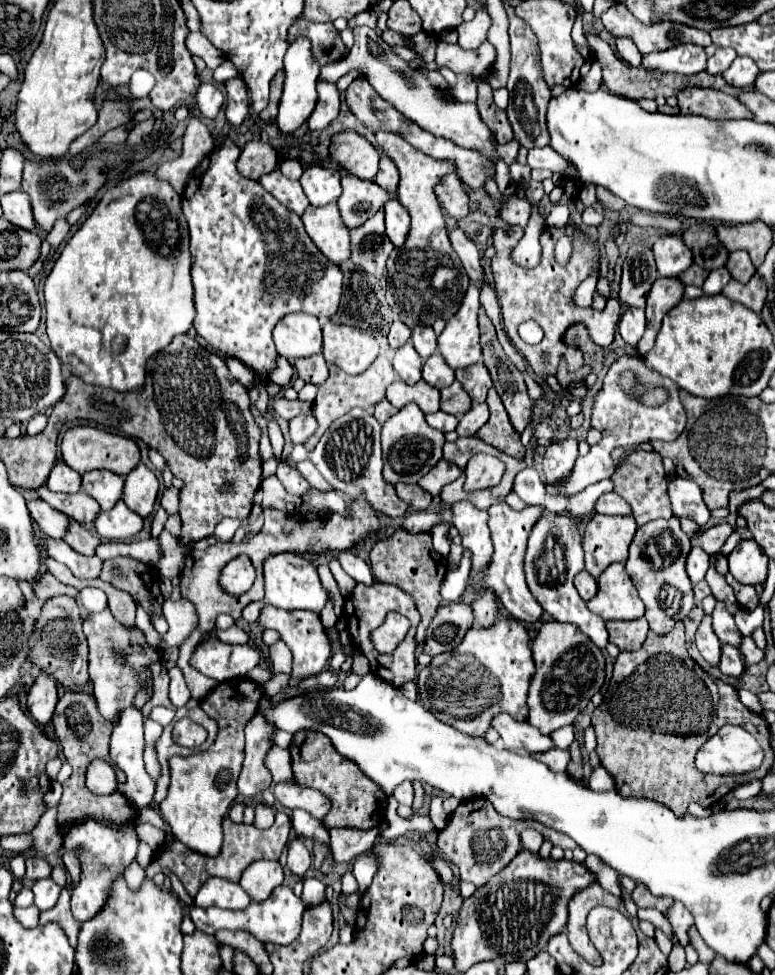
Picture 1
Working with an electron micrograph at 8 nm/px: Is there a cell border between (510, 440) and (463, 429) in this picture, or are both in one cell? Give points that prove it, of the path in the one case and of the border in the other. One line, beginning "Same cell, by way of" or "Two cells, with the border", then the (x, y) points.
Two cells, with the border (476, 435), (476, 432), (479, 432), (480, 428), (483, 428), (484, 424), (486, 424), (486, 422), (488, 422), (489, 420), (489, 406), (486, 403)

